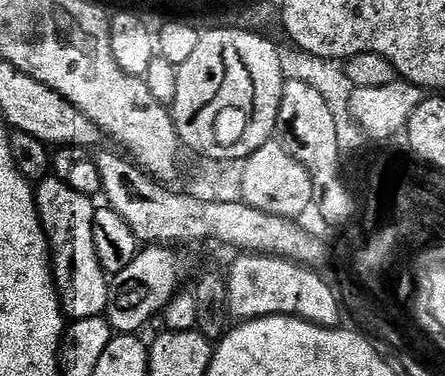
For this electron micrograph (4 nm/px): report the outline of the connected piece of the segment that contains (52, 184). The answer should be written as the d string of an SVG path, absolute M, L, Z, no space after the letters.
M55 177L35 184L36 212L48 237L52 256L52 269L56 276L56 290L60 292L60 305L69 320L89 319L104 315L108 309L110 279L99 263L95 252L94 227L97 208L93 200L82 193L74 193L70 185L62 185Z

